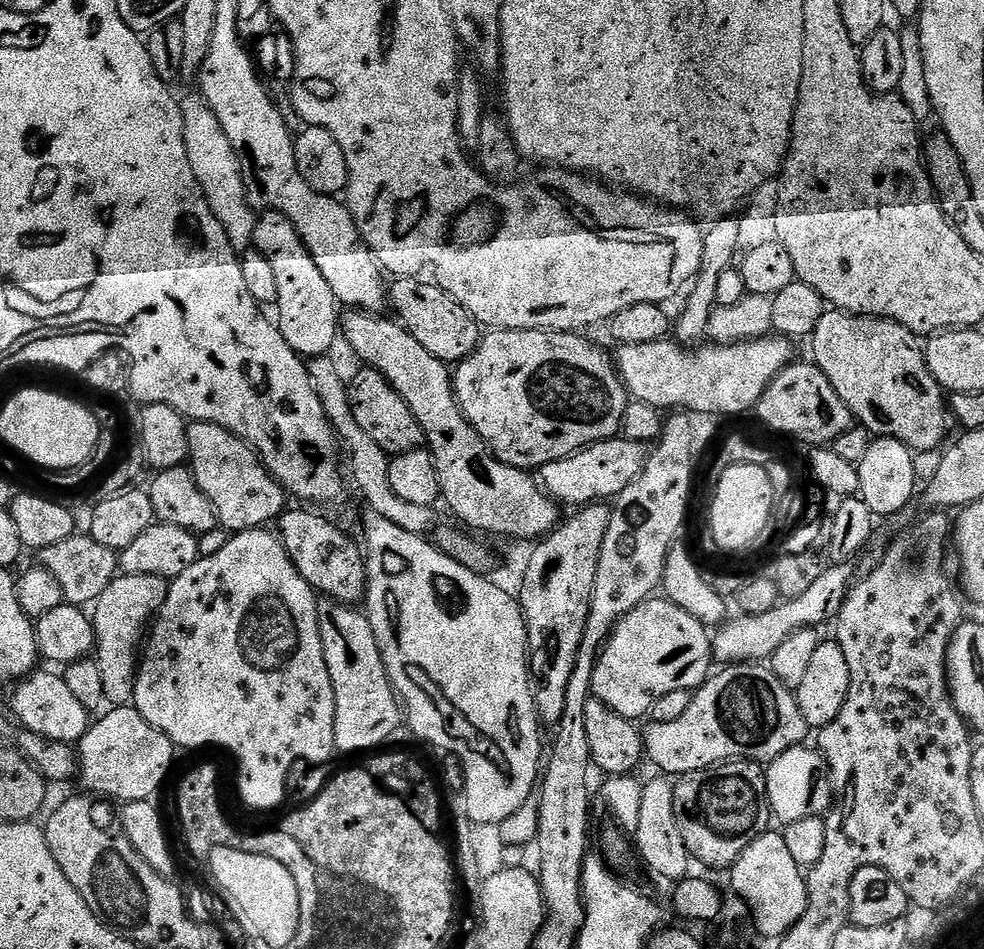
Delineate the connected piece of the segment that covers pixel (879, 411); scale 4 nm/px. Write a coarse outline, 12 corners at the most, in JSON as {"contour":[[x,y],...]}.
{"contour":[[825,311],[811,359],[873,437],[920,453],[950,425],[914,333]]}

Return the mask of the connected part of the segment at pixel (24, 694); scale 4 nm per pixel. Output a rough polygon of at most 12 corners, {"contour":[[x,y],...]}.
{"contour":[[63,675],[15,685],[11,715],[34,734],[79,745],[90,713]]}

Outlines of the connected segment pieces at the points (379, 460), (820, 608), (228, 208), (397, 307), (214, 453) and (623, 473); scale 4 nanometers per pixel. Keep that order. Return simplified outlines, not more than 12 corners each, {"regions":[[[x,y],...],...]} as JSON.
{"regions":[[[328,356],[310,382],[340,459],[367,507],[394,526],[431,533],[435,511],[390,486],[390,458],[358,426],[345,377]],[[844,562],[806,594],[715,629],[724,666],[771,661],[798,630],[835,621],[854,583]],[[203,96],[180,100],[190,170],[238,254],[258,216],[222,122]],[[396,278],[395,319],[434,358],[455,366],[481,325],[434,282]],[[189,423],[190,471],[221,529],[286,511],[259,456],[217,424]],[[613,438],[543,464],[538,479],[561,505],[619,496],[649,449]]]}

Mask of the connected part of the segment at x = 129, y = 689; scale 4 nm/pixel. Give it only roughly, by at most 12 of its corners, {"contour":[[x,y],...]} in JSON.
{"contour":[[120,574],[96,599],[94,659],[109,705],[135,701],[161,576]]}

